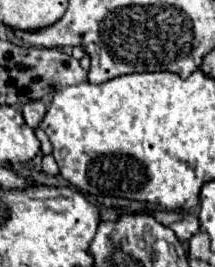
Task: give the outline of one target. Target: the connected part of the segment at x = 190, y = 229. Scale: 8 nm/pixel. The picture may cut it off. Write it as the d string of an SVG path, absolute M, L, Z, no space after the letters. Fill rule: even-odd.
M153 210L153 212L149 212L149 214L151 214L157 222L169 226L169 228L175 232L175 236L177 236L183 244L187 244L187 240L189 240L195 232L199 232L199 218L197 218L195 214L191 214L191 212Z

